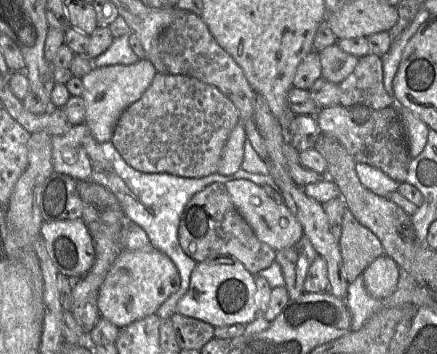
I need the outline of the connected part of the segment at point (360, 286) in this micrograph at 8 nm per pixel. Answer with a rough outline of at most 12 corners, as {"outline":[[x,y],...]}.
{"outline":[[362,274],[349,284],[345,302],[352,331],[385,307],[367,293]]}

